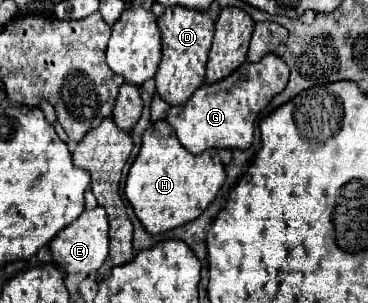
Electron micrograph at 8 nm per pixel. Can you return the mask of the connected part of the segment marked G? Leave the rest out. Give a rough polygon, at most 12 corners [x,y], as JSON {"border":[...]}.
{"border":[[277,55],[245,61],[171,107],[187,151],[247,149],[257,115],[285,89]]}

